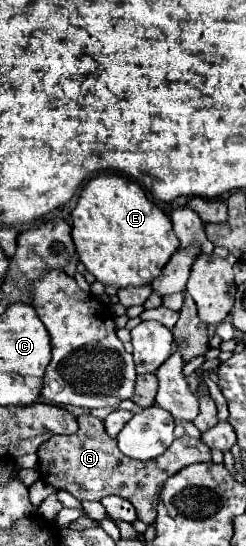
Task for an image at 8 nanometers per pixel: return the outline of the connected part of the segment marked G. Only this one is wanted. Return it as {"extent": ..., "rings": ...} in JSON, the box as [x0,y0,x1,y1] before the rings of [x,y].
{"extent":[38,414,210,524],"rings":[[[82,414],[78,416],[78,432],[70,436],[52,436],[48,442],[44,442],[38,450],[38,464],[40,464],[40,476],[46,484],[54,486],[56,490],[66,490],[78,500],[100,500],[104,496],[116,494],[132,502],[136,508],[138,520],[144,524],[150,524],[156,520],[156,506],[158,506],[158,494],[172,474],[182,470],[184,466],[190,466],[194,462],[208,462],[210,460],[210,448],[204,446],[204,442],[194,440],[190,436],[176,438],[172,446],[158,458],[140,462],[124,456],[116,440],[106,434],[102,422],[96,416]]]}

